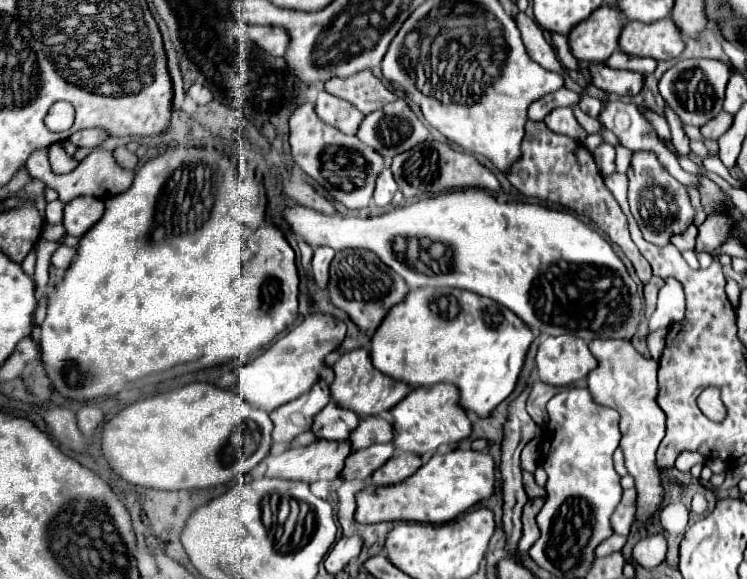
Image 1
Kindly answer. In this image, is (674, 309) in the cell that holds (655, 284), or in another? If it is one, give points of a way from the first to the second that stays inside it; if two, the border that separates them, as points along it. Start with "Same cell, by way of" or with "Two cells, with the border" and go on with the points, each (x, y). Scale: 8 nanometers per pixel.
Two cells, with the border (648, 318), (652, 317), (652, 314), (656, 311), (658, 294), (665, 284), (665, 279)

